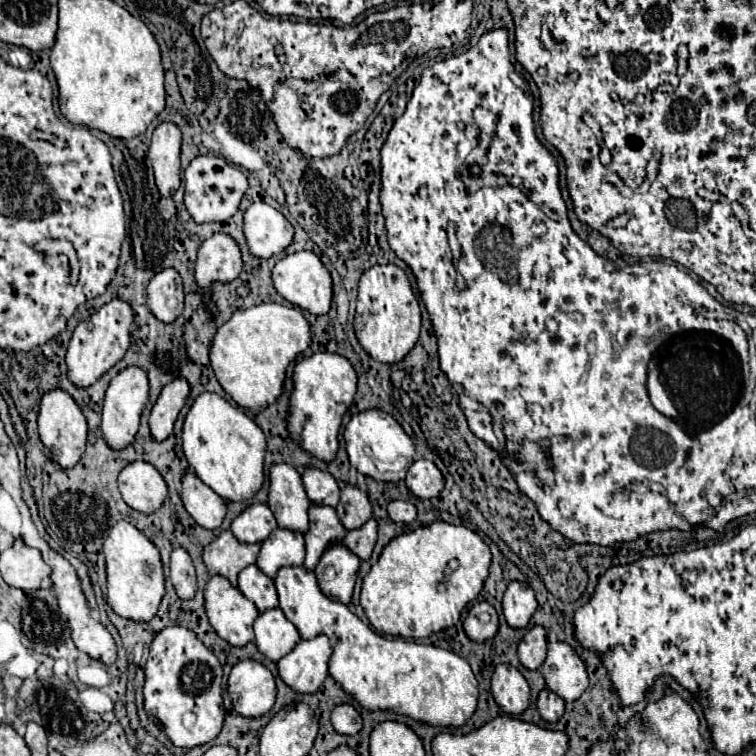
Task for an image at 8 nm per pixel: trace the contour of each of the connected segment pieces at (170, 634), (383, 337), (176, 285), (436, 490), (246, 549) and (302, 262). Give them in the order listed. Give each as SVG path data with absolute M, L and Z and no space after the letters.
M167 627L151 643L143 685L145 713L163 725L175 747L197 747L213 741L223 727L221 663L185 627Z
M375 265L361 275L355 311L355 335L359 345L379 363L399 363L413 349L419 339L421 309L411 291L409 279L403 269L395 265Z
M163 269L147 287L147 307L163 321L173 323L183 313L183 283L175 269Z
M419 459L409 467L405 485L419 499L433 499L443 491L443 475L431 461Z
M223 531L203 549L203 561L209 575L221 575L233 587L237 587L239 571L253 565L257 555L259 545L239 543L231 531Z
M299 251L293 255L287 255L285 259L277 261L271 273L273 279L273 287L275 291L289 301L291 305L309 311L311 315L325 315L331 307L331 297L333 297L333 289L331 289L331 275L325 269L325 265L321 263L321 259L313 253L313 251Z

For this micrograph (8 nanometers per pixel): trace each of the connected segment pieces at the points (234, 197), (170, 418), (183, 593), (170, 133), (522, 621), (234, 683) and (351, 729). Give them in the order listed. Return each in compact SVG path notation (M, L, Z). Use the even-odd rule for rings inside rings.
M199 155L185 169L185 207L195 223L211 223L211 221L227 221L239 209L241 197L247 189L245 173L229 165L223 157L215 155Z
M175 379L165 385L155 407L149 415L149 429L155 441L163 441L173 433L173 423L189 397L189 383L185 379Z
M177 547L171 553L171 581L181 599L193 599L197 591L195 567L185 549Z
M161 123L149 143L149 159L155 171L155 183L163 197L171 197L181 183L181 131L175 123Z
M519 581L509 583L503 595L503 615L507 625L513 629L527 627L535 609L537 609L537 599L533 589L527 583Z
M239 661L227 679L227 693L233 701L233 709L247 717L257 719L271 711L275 703L273 675L257 661Z
M337 705L331 713L331 723L333 729L341 735L357 735L361 731L361 715L353 705Z

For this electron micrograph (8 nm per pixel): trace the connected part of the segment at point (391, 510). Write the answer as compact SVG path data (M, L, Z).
M391 501L387 507L387 513L389 513L391 521L395 521L395 523L413 523L417 509L415 509L415 505L405 503L405 501Z

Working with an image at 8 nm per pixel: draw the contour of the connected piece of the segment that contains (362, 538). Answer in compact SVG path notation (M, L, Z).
M371 519L363 527L349 531L347 537L343 539L343 545L351 553L355 553L361 561L367 561L371 557L375 541L377 541L377 523L375 523L375 519Z

